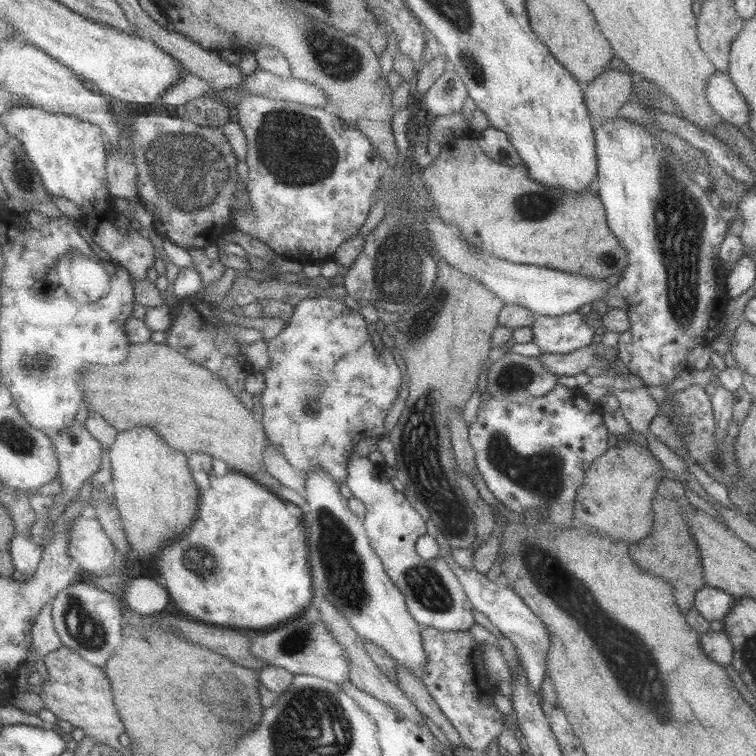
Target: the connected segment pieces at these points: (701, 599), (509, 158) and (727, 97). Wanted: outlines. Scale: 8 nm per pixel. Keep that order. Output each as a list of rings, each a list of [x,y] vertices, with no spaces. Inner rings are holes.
[[[704,586],[695,594],[694,606],[710,623],[713,620],[723,620],[725,614],[735,603],[736,597],[714,586]]]
[[[490,125],[482,131],[478,142],[486,156],[494,162],[508,166],[522,164],[521,156],[508,140],[506,131],[498,130],[498,127]]]
[[[717,71],[707,78],[705,88],[707,99],[714,112],[725,122],[743,128],[749,121],[748,103],[740,94],[728,73]]]

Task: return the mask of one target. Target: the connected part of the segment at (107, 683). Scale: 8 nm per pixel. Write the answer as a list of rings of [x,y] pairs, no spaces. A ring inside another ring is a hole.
[[[62,645],[45,658],[49,679],[42,684],[41,695],[47,708],[53,711],[61,724],[70,724],[76,729],[84,729],[86,735],[95,741],[103,742],[110,748],[122,746],[119,736],[128,732],[124,719],[116,704],[115,687],[104,667],[92,664],[84,655],[71,646]]]

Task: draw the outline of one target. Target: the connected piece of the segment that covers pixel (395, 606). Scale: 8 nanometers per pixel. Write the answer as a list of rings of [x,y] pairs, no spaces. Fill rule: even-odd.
[[[324,467],[314,469],[307,476],[308,524],[311,531],[310,547],[317,594],[324,594],[333,605],[339,606],[364,639],[379,645],[398,662],[404,663],[418,676],[422,676],[428,662],[427,647],[424,646],[423,639],[423,630],[427,625],[418,622],[415,615],[408,610],[407,594],[402,592],[388,574],[383,558],[368,536],[366,522],[352,510],[351,499],[342,494],[340,483]]]

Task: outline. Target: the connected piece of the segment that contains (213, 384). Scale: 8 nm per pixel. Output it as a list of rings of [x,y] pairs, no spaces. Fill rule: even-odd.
[[[153,341],[134,345],[131,356],[116,366],[92,366],[84,374],[85,402],[90,414],[99,412],[109,420],[119,432],[128,432],[139,426],[151,426],[159,431],[161,437],[178,450],[202,452],[225,461],[230,469],[242,471],[251,476],[258,470],[267,472],[266,450],[272,445],[267,427],[259,415],[246,408],[240,396],[234,394],[232,388],[222,377],[202,366],[195,359],[168,346],[166,343]]]

